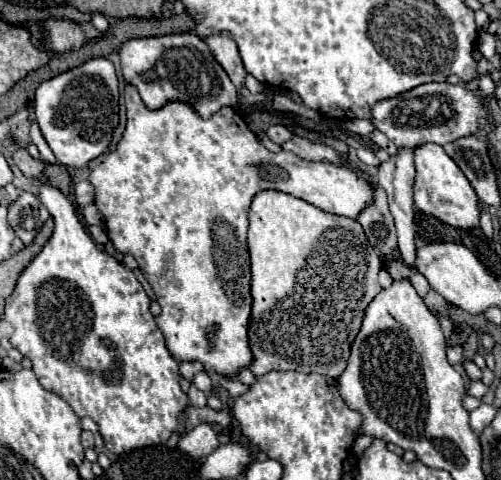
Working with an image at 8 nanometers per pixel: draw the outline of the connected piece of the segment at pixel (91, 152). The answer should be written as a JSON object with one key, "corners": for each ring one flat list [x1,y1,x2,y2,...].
{"corners":[[91,58,77,68,57,74,37,88,33,102,35,116,57,162,65,166,85,166,89,160,103,154,111,142,115,126,119,124,117,84,119,82,111,60]]}

